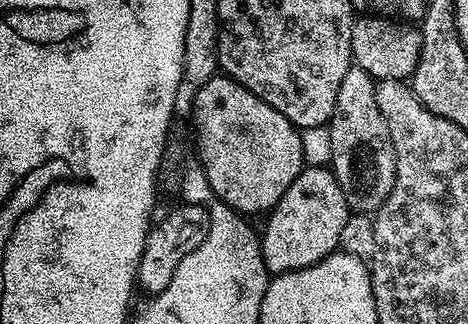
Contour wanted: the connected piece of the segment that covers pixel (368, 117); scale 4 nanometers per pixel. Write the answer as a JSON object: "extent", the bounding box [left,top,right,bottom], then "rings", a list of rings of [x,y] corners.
{"extent":[328,67,396,214],"rings":[[[351,67],[348,75],[340,83],[340,91],[336,91],[336,107],[328,122],[332,139],[332,155],[328,162],[333,169],[340,187],[344,191],[344,199],[350,204],[355,214],[377,213],[379,207],[388,199],[396,179],[396,153],[394,141],[388,135],[388,123],[384,123],[384,115],[380,115],[380,107],[376,107],[376,82],[368,75],[368,71]]]}

